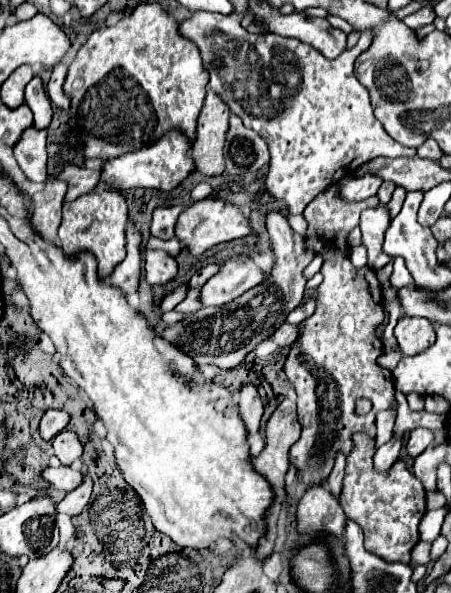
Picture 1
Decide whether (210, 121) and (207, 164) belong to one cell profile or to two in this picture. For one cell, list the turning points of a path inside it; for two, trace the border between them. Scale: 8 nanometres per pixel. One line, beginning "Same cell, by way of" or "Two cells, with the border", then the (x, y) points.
Same cell, by way of (205, 143)

